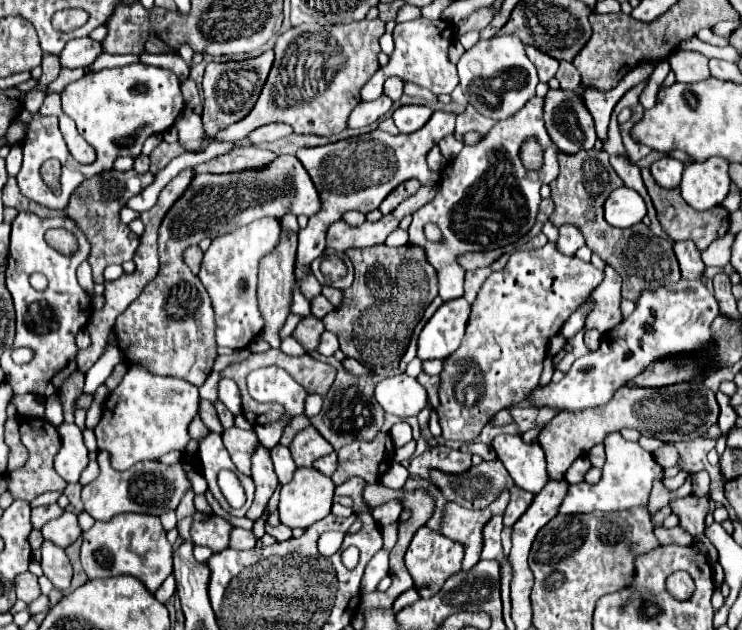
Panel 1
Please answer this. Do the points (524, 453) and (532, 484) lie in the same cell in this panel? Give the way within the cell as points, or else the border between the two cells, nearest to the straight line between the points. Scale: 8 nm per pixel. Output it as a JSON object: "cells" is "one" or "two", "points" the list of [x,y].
{"cells":"one","points":[[528,468]]}

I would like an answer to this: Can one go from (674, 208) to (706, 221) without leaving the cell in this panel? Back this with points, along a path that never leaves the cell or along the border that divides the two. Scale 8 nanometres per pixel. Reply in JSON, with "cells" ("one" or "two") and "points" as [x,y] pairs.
{"cells":"one","points":[[690,216]]}

